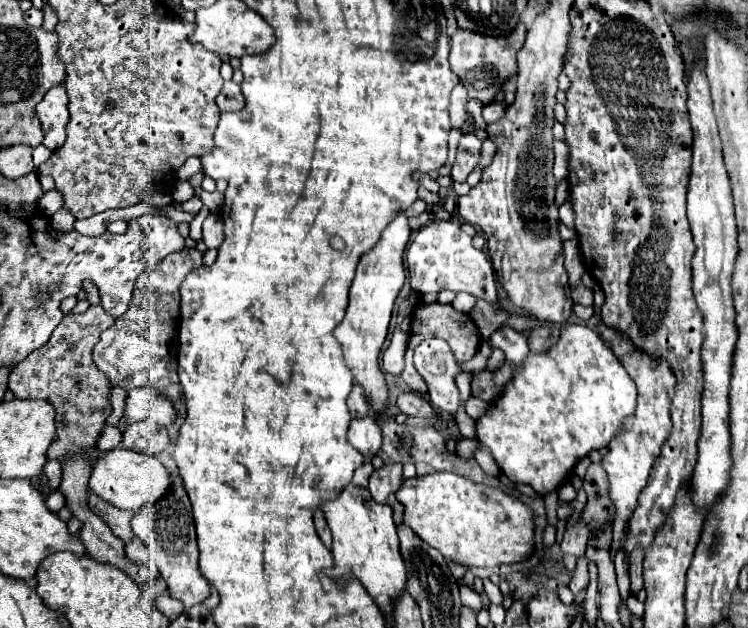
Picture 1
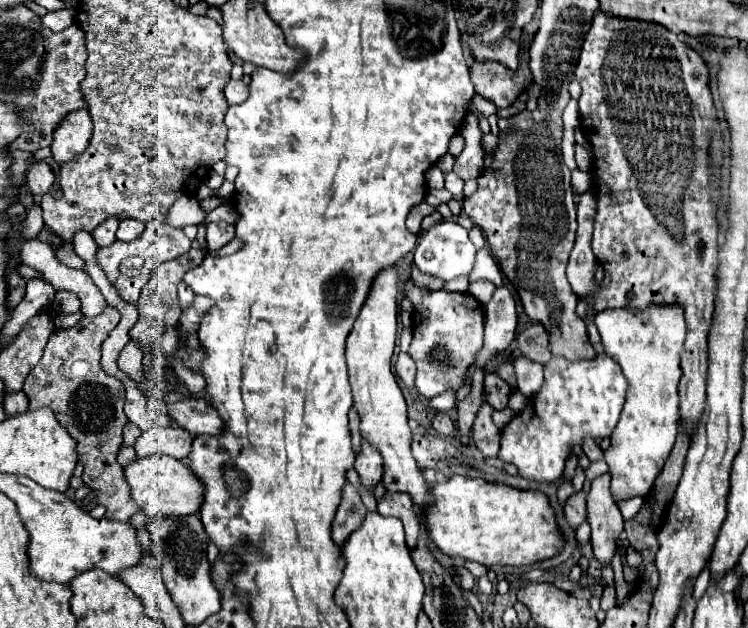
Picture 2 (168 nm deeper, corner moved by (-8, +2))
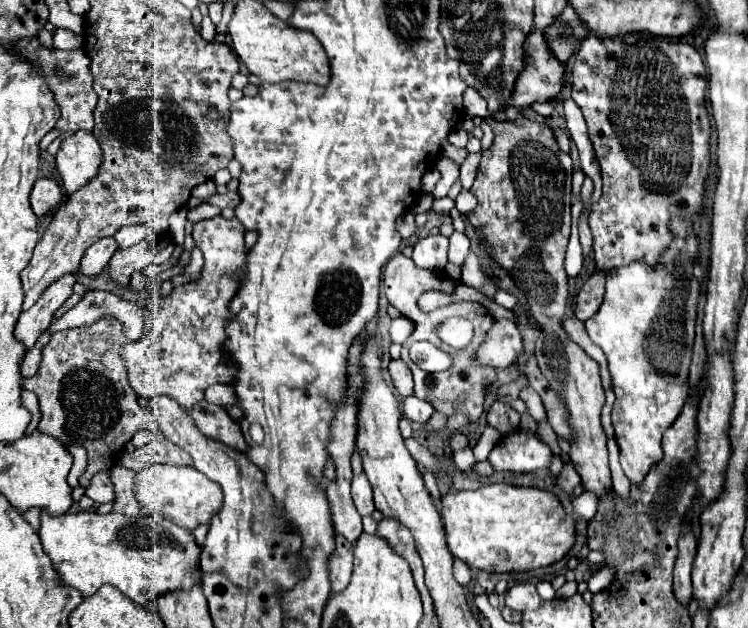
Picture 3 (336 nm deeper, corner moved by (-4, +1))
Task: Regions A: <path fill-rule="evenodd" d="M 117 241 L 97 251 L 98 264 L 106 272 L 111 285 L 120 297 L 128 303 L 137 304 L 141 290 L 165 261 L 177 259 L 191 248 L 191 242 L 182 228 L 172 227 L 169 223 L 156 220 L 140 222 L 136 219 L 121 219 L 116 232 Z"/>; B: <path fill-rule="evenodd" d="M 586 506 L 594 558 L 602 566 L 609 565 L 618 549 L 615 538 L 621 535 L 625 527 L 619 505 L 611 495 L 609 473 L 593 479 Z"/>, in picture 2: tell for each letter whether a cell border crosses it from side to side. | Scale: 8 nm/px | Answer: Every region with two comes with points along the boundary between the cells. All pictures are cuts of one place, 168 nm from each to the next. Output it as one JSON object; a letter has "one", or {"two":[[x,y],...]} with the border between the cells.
{"A":{"two":[[145,222],[143,230],[136,238],[126,241],[117,240]]},"B":"one"}

